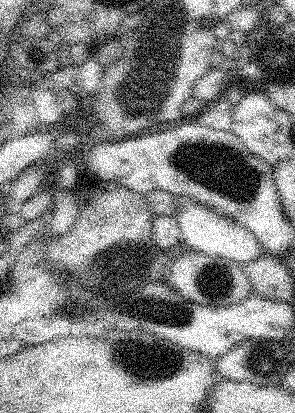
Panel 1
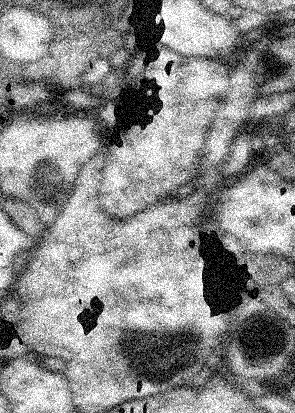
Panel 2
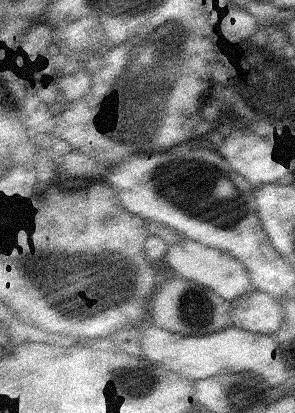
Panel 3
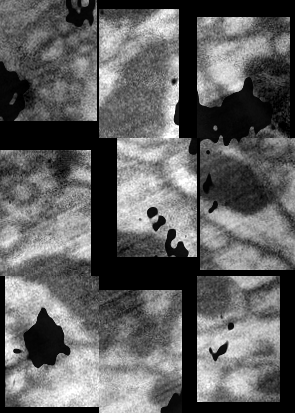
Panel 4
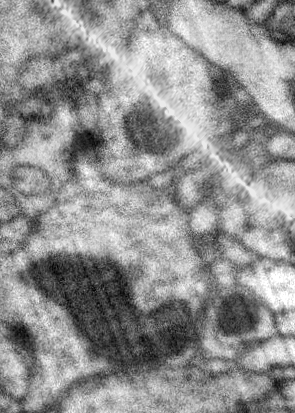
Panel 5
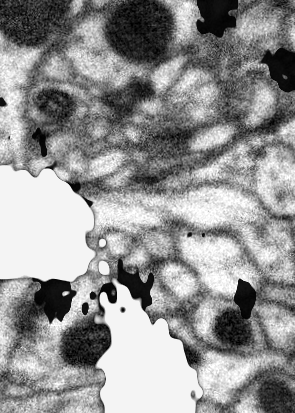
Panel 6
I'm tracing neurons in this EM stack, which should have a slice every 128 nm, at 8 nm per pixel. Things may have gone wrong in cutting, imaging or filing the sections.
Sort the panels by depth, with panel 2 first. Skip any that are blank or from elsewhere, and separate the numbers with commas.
2, 5, 4, 3, 1, 6

